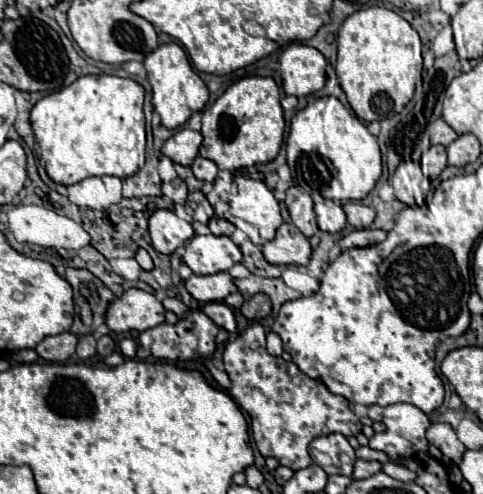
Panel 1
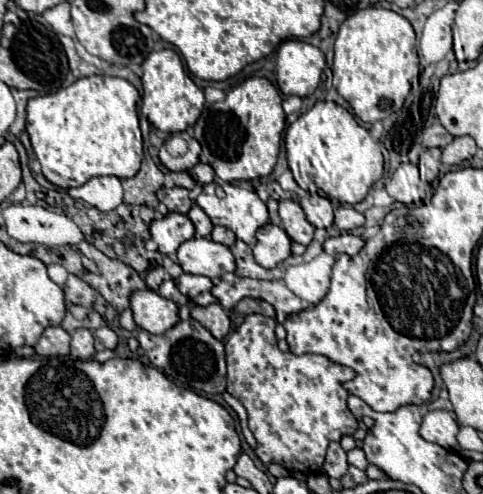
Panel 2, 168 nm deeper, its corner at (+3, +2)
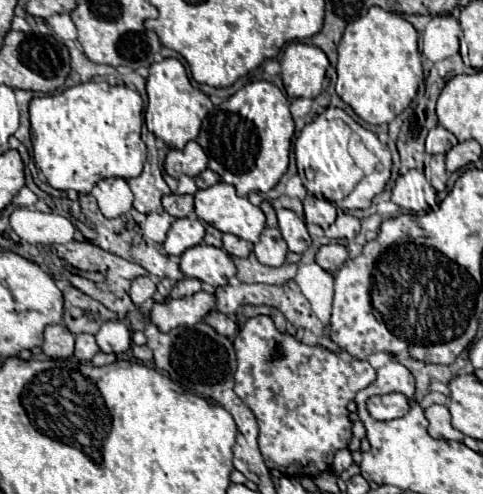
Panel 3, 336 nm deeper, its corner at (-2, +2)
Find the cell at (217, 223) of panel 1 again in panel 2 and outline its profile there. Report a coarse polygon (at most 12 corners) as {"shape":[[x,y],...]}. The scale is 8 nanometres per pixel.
{"shape":[[214,226],[212,240],[232,246],[236,236],[224,226]]}

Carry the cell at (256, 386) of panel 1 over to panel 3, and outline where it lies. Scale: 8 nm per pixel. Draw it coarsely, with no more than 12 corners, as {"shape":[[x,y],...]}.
{"shape":[[269,316],[233,344],[235,394],[265,464],[329,472],[365,360],[301,344]]}

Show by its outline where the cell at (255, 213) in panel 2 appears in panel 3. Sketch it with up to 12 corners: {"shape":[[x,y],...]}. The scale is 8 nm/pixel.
{"shape":[[233,186],[197,190],[195,214],[251,244],[263,210]]}

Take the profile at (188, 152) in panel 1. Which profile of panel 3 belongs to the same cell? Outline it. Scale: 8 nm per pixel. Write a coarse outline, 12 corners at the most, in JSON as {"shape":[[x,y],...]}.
{"shape":[[197,142],[169,150],[169,176],[197,176],[207,168],[207,154]]}

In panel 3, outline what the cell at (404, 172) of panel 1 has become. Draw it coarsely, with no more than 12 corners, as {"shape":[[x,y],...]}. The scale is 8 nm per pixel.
{"shape":[[412,169],[395,181],[391,200],[405,211],[439,208],[437,192]]}

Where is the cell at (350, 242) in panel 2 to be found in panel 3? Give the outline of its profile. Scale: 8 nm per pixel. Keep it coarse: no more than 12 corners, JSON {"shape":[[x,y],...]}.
{"shape":[[331,242],[319,248],[315,262],[327,270],[339,268],[349,248]]}

